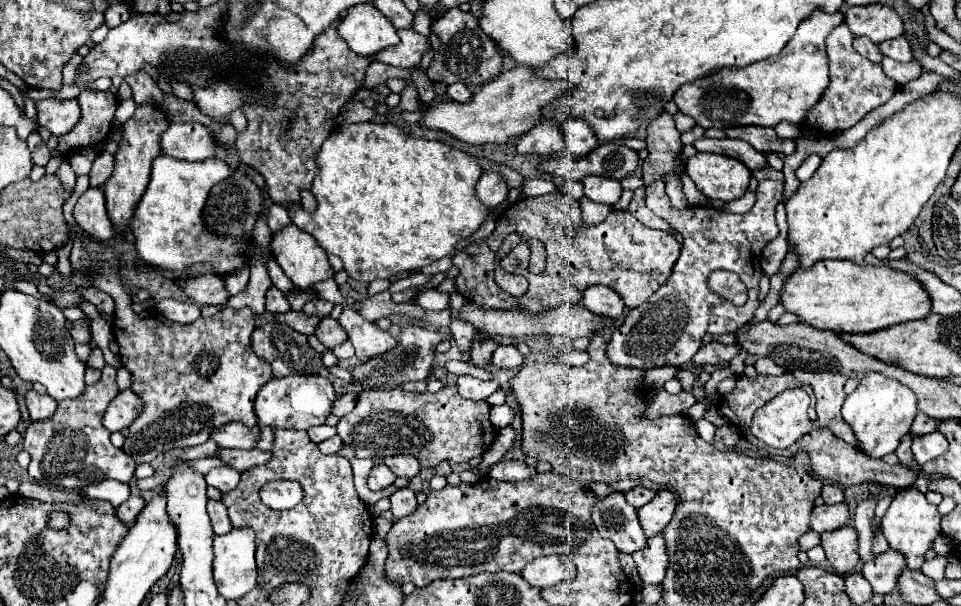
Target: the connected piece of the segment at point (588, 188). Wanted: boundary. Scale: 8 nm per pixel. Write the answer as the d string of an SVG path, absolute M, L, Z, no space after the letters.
M590 175L582 179L584 183L584 195L592 199L594 203L604 203L604 205L614 205L620 199L622 187L616 179L600 177L600 175Z

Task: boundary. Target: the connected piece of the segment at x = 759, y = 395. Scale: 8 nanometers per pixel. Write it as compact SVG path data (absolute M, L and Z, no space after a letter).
M786 371L784 375L780 376L765 376L758 375L758 377L746 377L746 375L740 375L738 379L736 379L736 387L730 391L730 393L726 393L726 395L722 395L722 399L720 399L720 411L724 413L724 417L732 423L732 425L736 425L736 427L740 427L740 431L744 433L744 437L752 443L752 445L758 445L758 439L748 431L748 427L750 427L750 421L752 421L752 417L754 417L754 413L756 413L756 409L759 409L766 405L769 400L774 399L776 395L780 394L786 389L792 389L796 387L796 389L804 389L808 395L810 395L810 409L808 409L808 417L810 419L816 419L816 411L814 411L814 393L812 393L812 387L810 385L804 385L804 383L800 383L790 371Z

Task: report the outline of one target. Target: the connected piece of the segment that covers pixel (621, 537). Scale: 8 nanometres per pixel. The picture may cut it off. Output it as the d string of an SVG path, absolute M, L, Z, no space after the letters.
M622 493L604 497L592 511L592 521L600 537L610 539L620 553L632 555L646 545L648 537L642 531L638 513L626 503Z

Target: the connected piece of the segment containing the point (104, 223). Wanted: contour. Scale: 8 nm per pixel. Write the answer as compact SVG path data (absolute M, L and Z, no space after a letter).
M90 187L76 203L73 217L84 233L96 241L108 241L114 237L114 225L106 213L102 189Z

